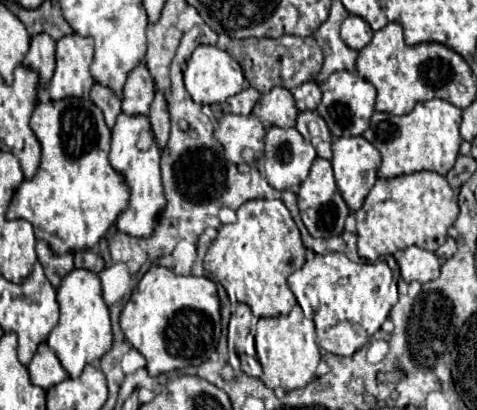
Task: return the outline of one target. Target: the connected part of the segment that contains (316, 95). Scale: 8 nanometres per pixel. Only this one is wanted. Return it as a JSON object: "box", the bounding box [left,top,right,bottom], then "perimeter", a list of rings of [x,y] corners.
{"box":[292,81,322,111],"perimeter":[[[306,81],[300,87],[292,89],[292,95],[294,95],[296,107],[300,111],[314,111],[322,99],[322,91],[314,81]]]}

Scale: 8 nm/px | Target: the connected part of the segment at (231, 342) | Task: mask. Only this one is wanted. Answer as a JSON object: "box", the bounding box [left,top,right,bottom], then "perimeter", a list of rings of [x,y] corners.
{"box":[227,303,258,359],"perimeter":[[[238,303],[236,305],[237,307],[229,320],[227,347],[229,350],[236,352],[239,359],[242,357],[242,355],[248,355],[248,357],[256,357],[256,359],[258,359],[255,348],[255,334],[258,318],[253,315],[251,309],[246,304]]]}

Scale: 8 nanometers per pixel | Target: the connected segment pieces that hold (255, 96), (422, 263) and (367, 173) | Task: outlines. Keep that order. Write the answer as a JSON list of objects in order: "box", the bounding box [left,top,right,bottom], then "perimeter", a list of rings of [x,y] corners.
[{"box":[222,87,260,115],"perimeter":[[[252,87],[232,95],[226,99],[226,103],[222,105],[224,113],[236,113],[236,115],[250,115],[252,113],[252,107],[256,105],[256,101],[260,99],[260,93]]]},{"box":[398,247,440,283],"perimeter":[[[420,247],[404,249],[398,257],[398,265],[406,283],[428,283],[440,275],[440,259],[436,257],[436,253]]]},{"box":[332,137,380,211],"perimeter":[[[338,137],[332,145],[334,177],[346,205],[356,211],[376,183],[380,167],[378,149],[364,137]]]}]

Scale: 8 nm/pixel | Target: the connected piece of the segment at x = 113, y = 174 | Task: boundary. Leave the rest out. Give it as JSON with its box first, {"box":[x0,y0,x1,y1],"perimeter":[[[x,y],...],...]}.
{"box":[6,99,128,255],"perimeter":[[[50,99],[36,105],[30,127],[42,145],[42,159],[36,175],[32,179],[24,179],[20,189],[16,189],[6,217],[30,221],[34,227],[34,235],[48,241],[58,255],[76,249],[92,249],[106,235],[110,225],[114,225],[116,217],[128,207],[128,183],[124,181],[124,175],[116,171],[108,161],[110,129],[104,123],[104,115],[90,99]]]}

